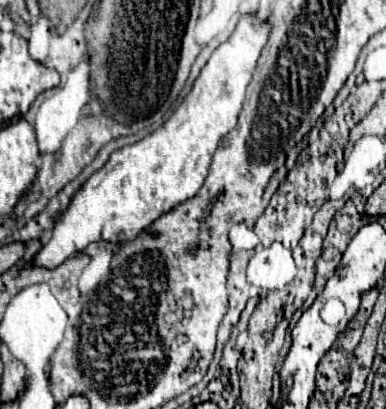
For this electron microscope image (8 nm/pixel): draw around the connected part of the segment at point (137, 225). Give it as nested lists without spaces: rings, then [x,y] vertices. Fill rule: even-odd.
[[[244,16],[234,34],[212,52],[194,82],[192,92],[162,124],[162,128],[154,130],[144,140],[110,154],[106,166],[94,172],[74,194],[70,206],[54,224],[52,238],[26,266],[52,270],[68,258],[84,254],[92,242],[130,242],[162,214],[194,198],[210,172],[216,146],[238,122],[246,88],[266,44],[268,32],[270,26],[266,22],[258,22],[256,16]]]

